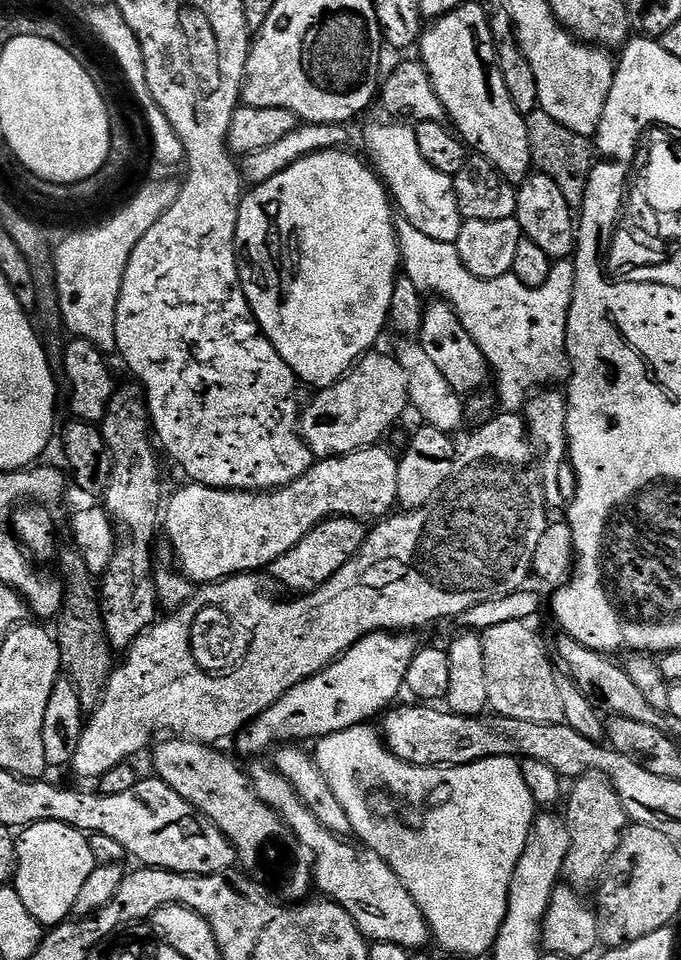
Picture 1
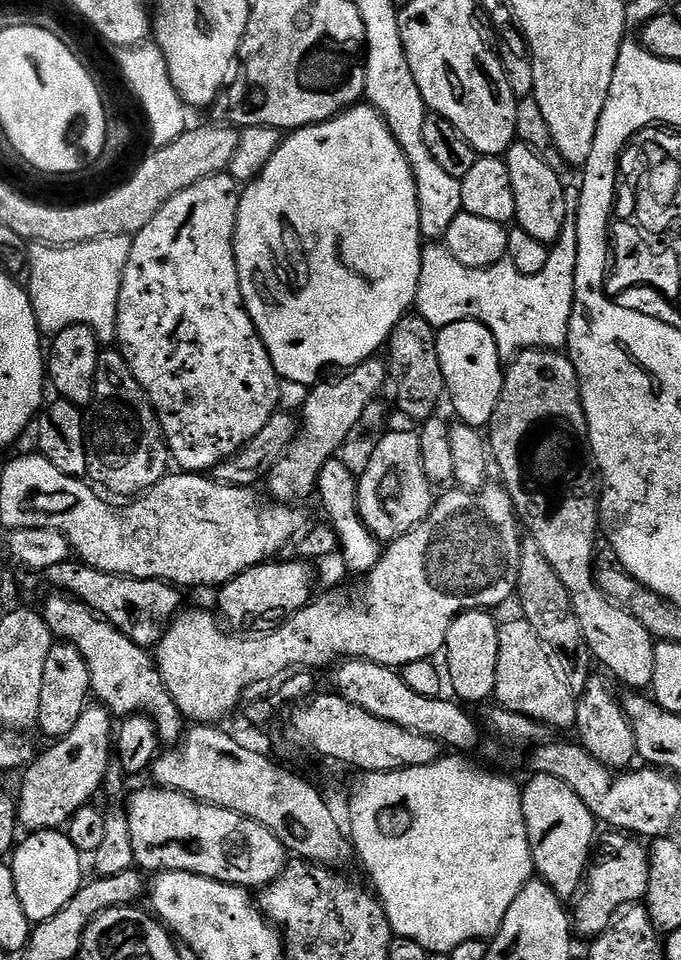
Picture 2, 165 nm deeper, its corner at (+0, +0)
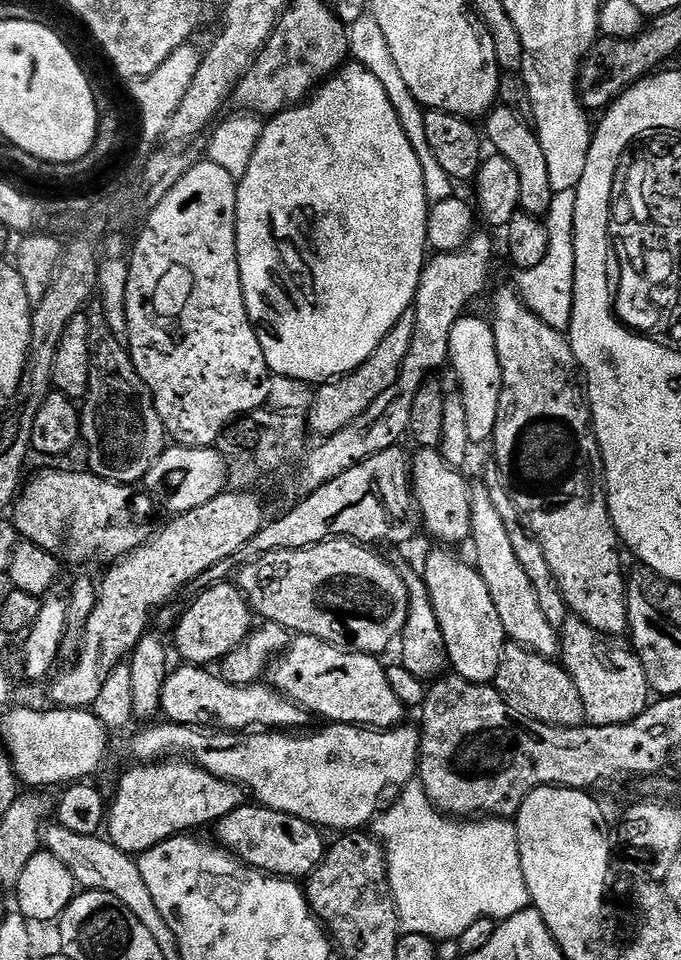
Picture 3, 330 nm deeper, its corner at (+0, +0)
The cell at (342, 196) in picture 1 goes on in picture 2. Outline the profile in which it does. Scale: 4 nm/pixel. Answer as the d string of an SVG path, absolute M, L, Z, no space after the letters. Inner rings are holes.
M357 103L351 108L345 108L333 120L297 128L289 131L285 136L288 137L285 140L283 137L277 143L276 153L270 158L270 162L266 162L259 176L241 191L236 215L236 241L232 245L236 251L244 309L250 314L270 354L277 376L290 382L302 382L312 386L325 375L323 372L327 368L337 364L340 370L351 370L362 361L373 359L379 353L376 351L380 347L383 349L389 343L389 336L396 324L404 316L409 315L410 309L415 305L418 282L422 274L422 254L426 247L426 237L420 232L420 203L410 162L402 146L388 128L387 122L371 104Z

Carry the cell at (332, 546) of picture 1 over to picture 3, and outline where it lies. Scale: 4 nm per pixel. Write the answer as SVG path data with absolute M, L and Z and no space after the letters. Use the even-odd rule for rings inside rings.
M235 583L213 584L197 593L196 601L184 613L180 612L175 621L176 652L185 665L212 666L243 644L252 633L254 613Z

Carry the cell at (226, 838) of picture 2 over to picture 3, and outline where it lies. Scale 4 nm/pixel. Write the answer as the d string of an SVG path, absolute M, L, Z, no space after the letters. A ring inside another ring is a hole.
M245 802L230 814L223 816L221 820L216 821L214 831L217 836L215 839L221 848L231 852L243 864L249 864L252 868L266 872L270 876L282 876L300 882L311 876L312 871L324 861L326 843L324 844L325 833L321 829L294 814L270 810L255 802Z

